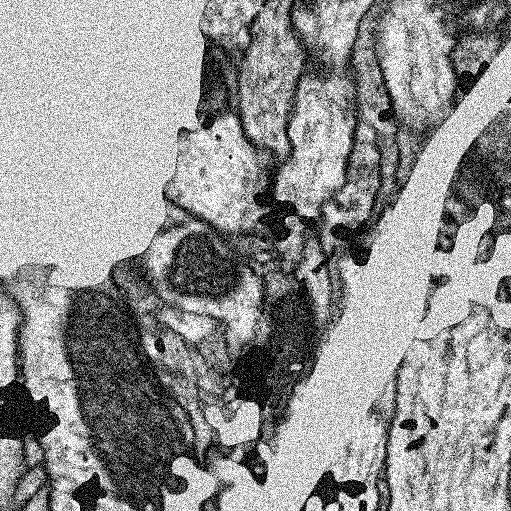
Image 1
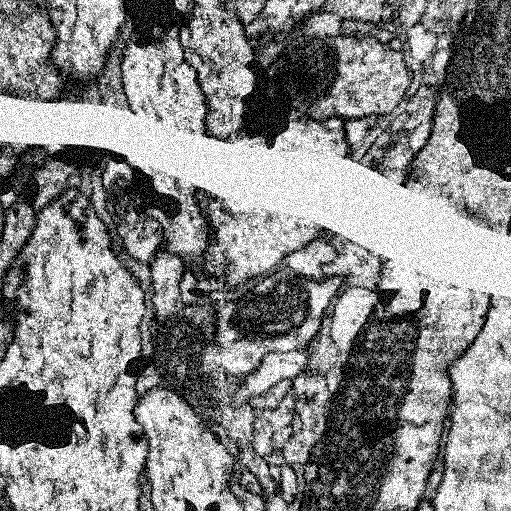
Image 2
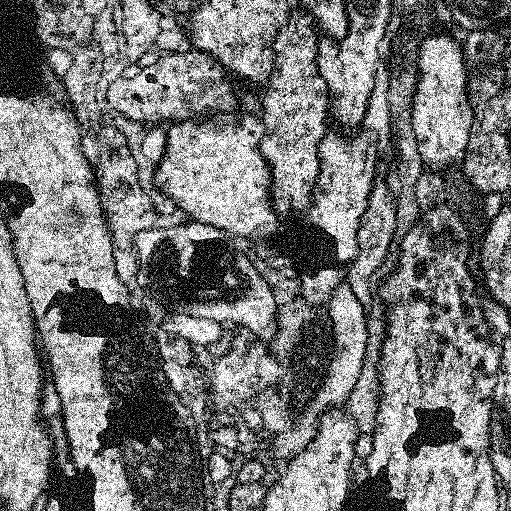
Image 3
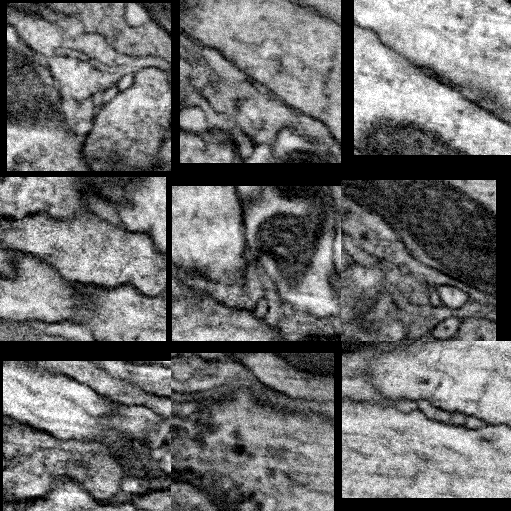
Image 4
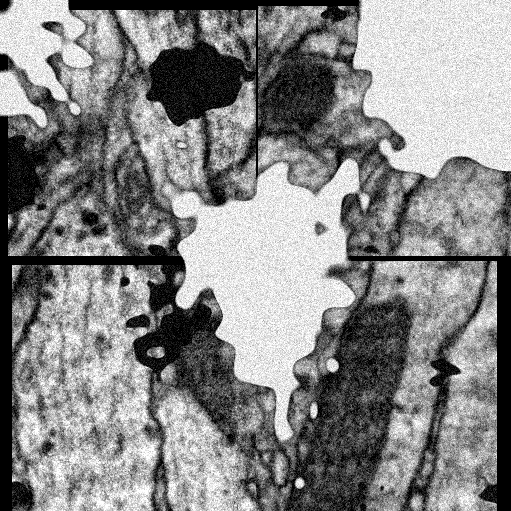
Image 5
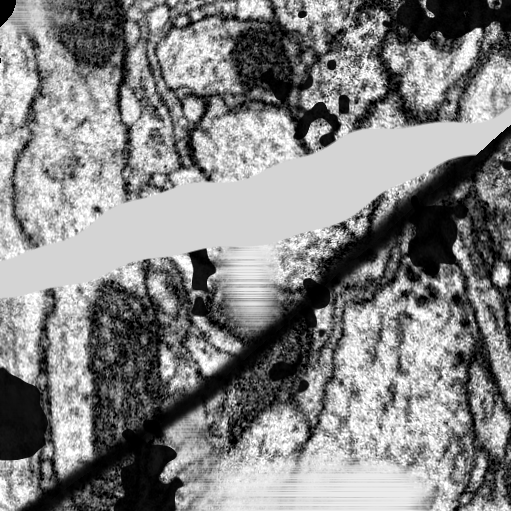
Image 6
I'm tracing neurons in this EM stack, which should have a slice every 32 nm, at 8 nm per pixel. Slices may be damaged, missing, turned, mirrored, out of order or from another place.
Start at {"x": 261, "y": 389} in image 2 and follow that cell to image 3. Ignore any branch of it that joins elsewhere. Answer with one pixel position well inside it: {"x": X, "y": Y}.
{"x": 203, "y": 331}

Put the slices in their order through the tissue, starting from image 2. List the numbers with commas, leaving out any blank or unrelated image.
2, 5, 6, 1, 4, 3

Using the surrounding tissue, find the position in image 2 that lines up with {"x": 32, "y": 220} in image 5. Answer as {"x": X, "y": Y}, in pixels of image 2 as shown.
{"x": 19, "y": 226}

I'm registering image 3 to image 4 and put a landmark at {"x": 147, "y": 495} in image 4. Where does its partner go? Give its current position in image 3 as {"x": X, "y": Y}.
{"x": 498, "y": 218}

